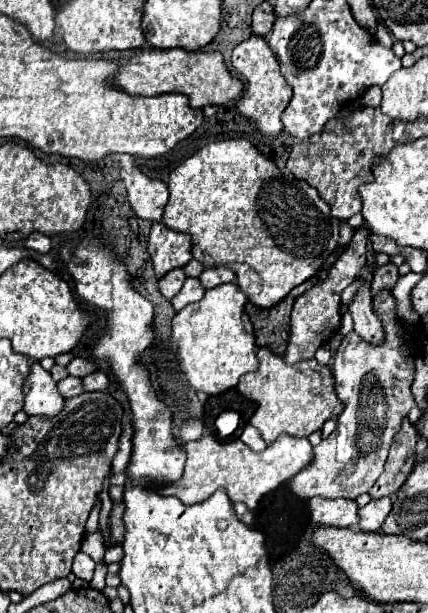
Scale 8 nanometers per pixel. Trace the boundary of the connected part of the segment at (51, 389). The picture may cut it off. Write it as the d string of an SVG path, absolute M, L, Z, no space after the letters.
M38 362L30 364L30 376L24 384L24 412L36 416L54 416L62 410L64 398L60 396L56 382Z

